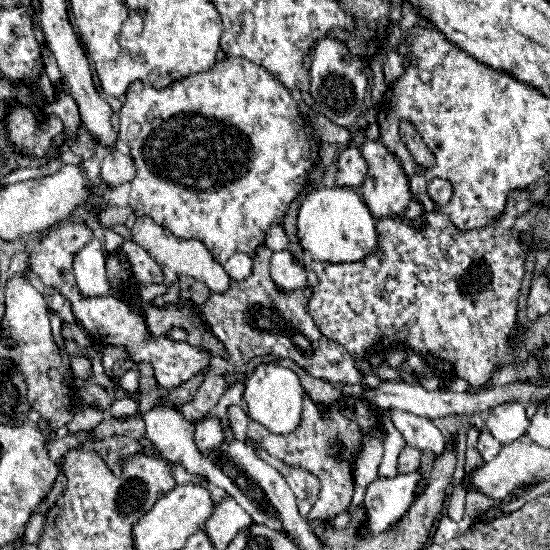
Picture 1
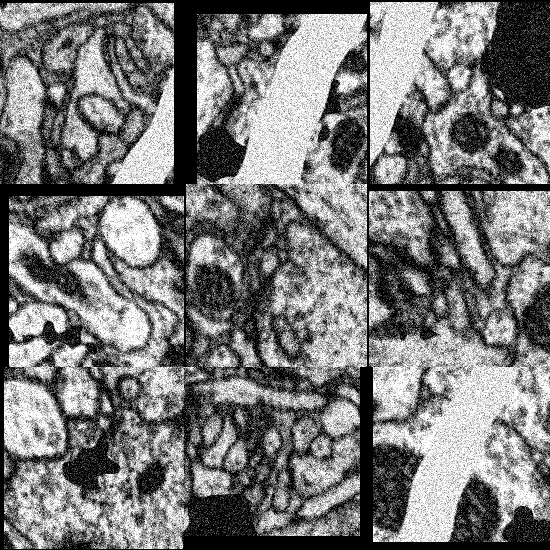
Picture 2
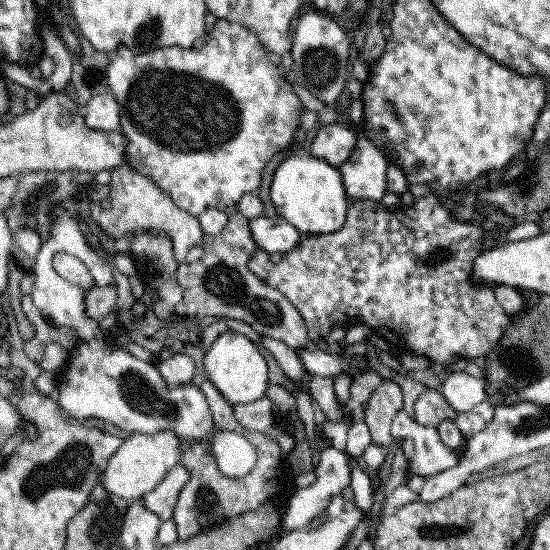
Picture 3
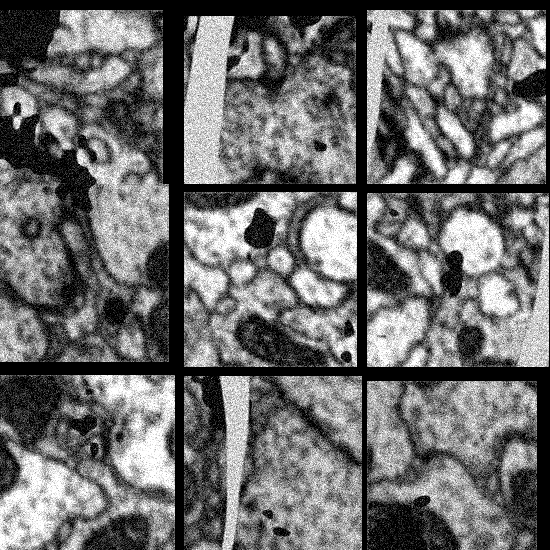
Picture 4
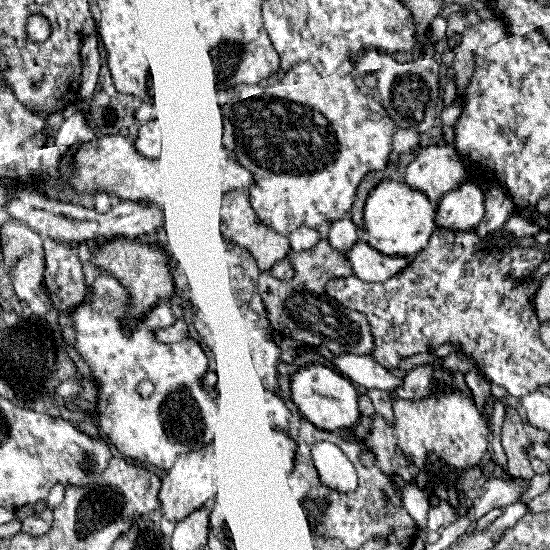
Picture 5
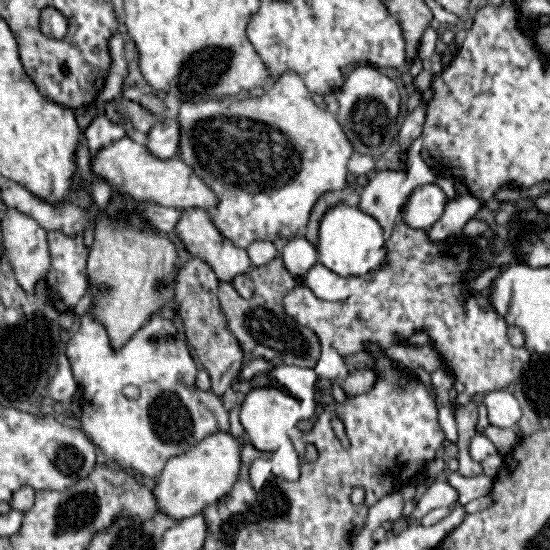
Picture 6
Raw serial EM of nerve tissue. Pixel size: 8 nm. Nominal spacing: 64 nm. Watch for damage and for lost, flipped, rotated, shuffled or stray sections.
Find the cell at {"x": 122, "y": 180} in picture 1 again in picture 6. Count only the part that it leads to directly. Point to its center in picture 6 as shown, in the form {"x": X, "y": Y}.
{"x": 164, "y": 139}

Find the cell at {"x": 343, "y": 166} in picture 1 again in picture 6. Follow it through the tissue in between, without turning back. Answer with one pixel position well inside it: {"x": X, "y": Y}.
{"x": 388, "y": 197}

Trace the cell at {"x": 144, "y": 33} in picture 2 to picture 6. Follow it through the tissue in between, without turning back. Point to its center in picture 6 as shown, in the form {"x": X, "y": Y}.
{"x": 196, "y": 228}

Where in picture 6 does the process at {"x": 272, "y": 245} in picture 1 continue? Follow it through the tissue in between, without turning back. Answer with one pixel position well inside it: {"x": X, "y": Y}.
{"x": 300, "y": 257}

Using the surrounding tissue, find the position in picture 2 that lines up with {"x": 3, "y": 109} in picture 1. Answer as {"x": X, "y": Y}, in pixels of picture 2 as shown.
{"x": 378, "y": 262}

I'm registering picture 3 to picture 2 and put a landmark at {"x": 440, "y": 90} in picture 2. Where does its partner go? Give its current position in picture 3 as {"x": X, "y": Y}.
{"x": 190, "y": 236}

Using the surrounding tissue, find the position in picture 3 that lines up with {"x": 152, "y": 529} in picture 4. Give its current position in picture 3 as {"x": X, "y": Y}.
{"x": 90, "y": 466}

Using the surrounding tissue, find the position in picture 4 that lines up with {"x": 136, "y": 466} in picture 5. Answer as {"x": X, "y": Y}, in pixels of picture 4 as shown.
{"x": 152, "y": 501}

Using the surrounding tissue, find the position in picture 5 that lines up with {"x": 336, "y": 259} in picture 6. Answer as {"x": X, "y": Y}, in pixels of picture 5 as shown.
{"x": 384, "y": 240}

